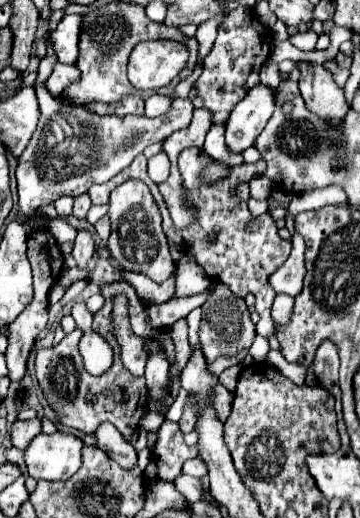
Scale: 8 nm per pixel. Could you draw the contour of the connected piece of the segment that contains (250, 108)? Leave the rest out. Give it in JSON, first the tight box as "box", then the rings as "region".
{"box":[225,84,275,154],"region":[[[259,84],[247,92],[247,96],[231,112],[225,124],[225,142],[231,152],[241,154],[253,146],[255,138],[265,128],[275,110],[275,90]]]}

